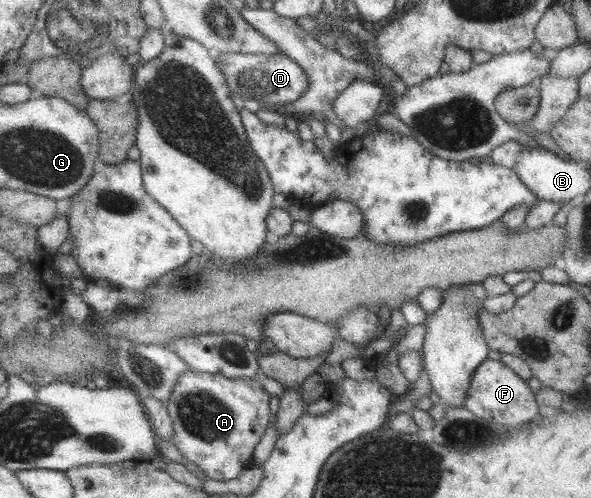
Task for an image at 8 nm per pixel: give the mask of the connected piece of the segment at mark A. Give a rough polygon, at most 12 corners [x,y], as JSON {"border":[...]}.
{"border":[[194,372],[168,401],[208,478],[254,465],[273,423],[258,378]]}

